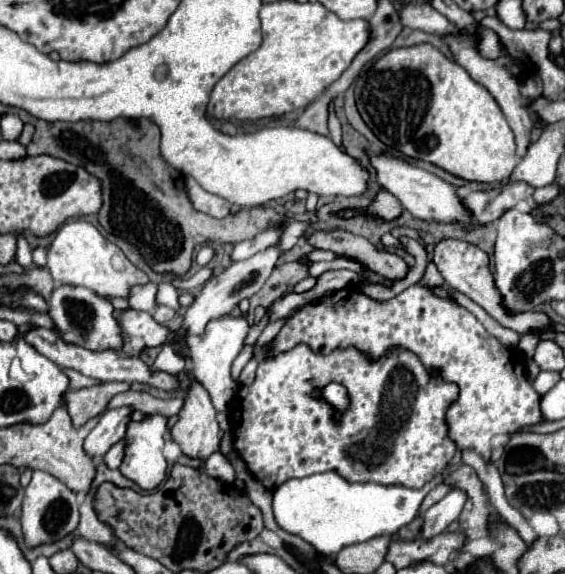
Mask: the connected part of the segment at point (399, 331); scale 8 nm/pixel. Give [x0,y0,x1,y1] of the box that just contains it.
[265,284,545,544]

